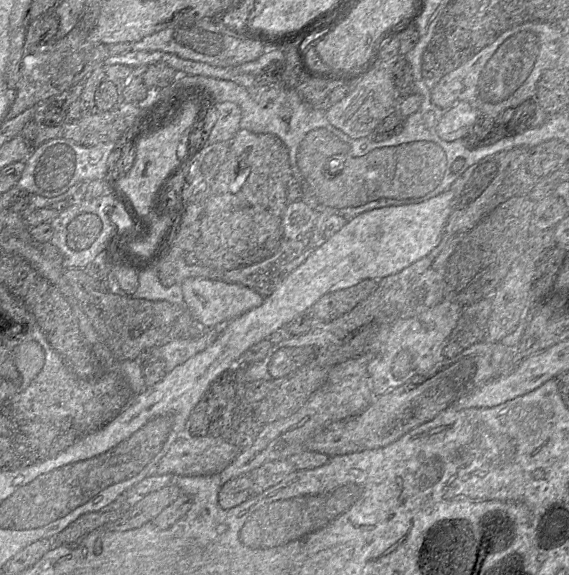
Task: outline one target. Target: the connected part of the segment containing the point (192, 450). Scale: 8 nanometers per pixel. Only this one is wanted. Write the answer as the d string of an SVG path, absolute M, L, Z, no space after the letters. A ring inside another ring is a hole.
M181 436L156 465L153 475L219 474L239 453L237 446L223 438Z

